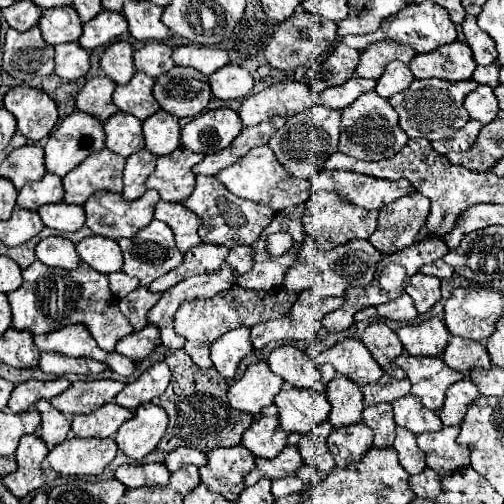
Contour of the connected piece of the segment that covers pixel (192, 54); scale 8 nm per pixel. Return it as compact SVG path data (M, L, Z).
M180 45L172 53L172 61L180 67L192 67L210 77L214 71L228 63L228 53L216 47L196 47L196 45Z

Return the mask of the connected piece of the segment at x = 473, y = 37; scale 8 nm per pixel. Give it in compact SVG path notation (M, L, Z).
M466 15L466 21L462 23L462 31L464 31L466 43L470 45L470 49L474 53L474 61L478 65L490 65L496 61L496 57L498 57L496 43L476 25L474 15Z

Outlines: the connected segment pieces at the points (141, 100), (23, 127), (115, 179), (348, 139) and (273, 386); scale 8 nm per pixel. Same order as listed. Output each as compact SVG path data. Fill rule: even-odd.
M136 73L126 85L118 85L114 91L114 105L130 115L136 115L140 121L154 115L160 105L152 97L154 79L144 73Z
M14 87L4 97L4 107L16 117L18 133L30 141L40 141L50 135L58 123L56 103L42 91L30 87Z
M108 149L94 153L92 157L84 159L72 173L62 179L64 185L64 201L84 205L90 195L98 191L112 191L122 193L122 169L124 161L120 155L114 155Z
M376 91L360 95L352 105L342 109L342 127L338 151L362 161L390 159L408 143L408 135L398 125L398 113L388 103L388 99L378 97Z
M258 361L248 365L242 379L228 389L228 401L238 411L260 415L264 407L272 405L282 385L284 381L272 373L264 361Z

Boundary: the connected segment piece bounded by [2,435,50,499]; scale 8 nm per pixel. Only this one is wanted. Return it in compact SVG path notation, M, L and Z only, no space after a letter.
M24 435L20 439L14 453L18 469L2 479L14 497L22 499L48 483L48 475L42 469L42 461L48 455L48 451L48 445L36 435Z

